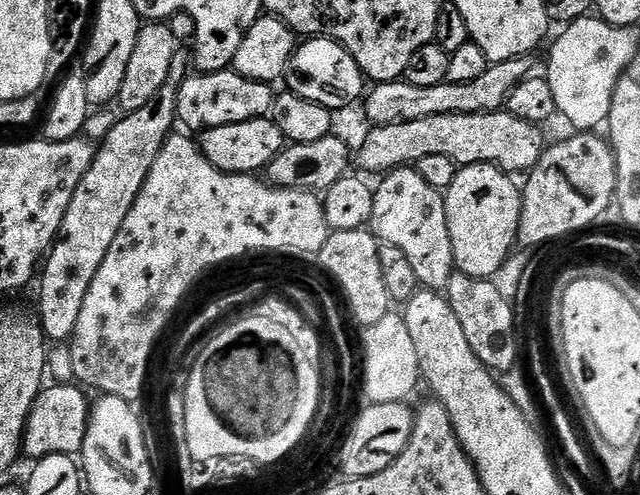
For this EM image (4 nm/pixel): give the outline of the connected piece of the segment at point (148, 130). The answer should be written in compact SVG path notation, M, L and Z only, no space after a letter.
M185 52L177 53L175 60L171 60L171 68L167 72L164 84L159 88L159 92L155 92L154 98L148 104L143 104L143 108L125 114L118 126L113 126L106 132L101 146L99 142L96 147L91 168L87 168L87 176L79 180L79 188L75 188L75 196L71 196L71 204L67 204L67 216L63 216L63 224L59 228L57 238L49 247L49 253L39 270L41 295L37 298L36 313L39 315L41 330L50 343L68 343L72 339L75 324L79 324L79 311L83 308L83 299L87 297L87 288L91 288L91 280L95 280L95 272L99 272L99 264L103 264L107 248L111 248L111 240L119 236L119 228L123 220L127 220L127 212L131 212L151 172L151 164L155 164L155 156L159 156L163 144L170 134L174 133L179 88L190 73L190 55L188 58Z

